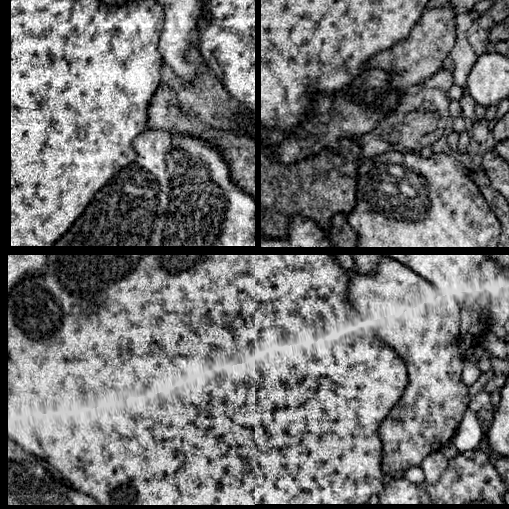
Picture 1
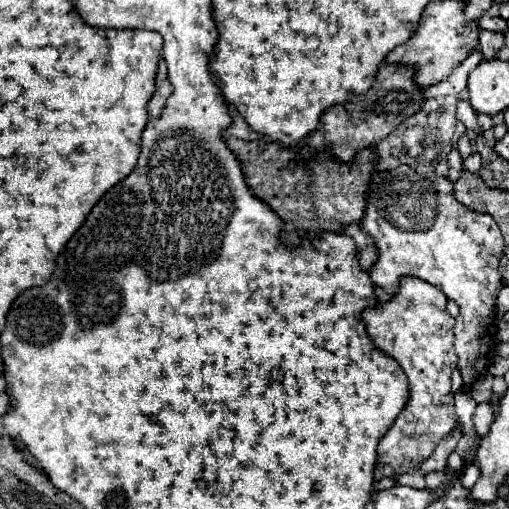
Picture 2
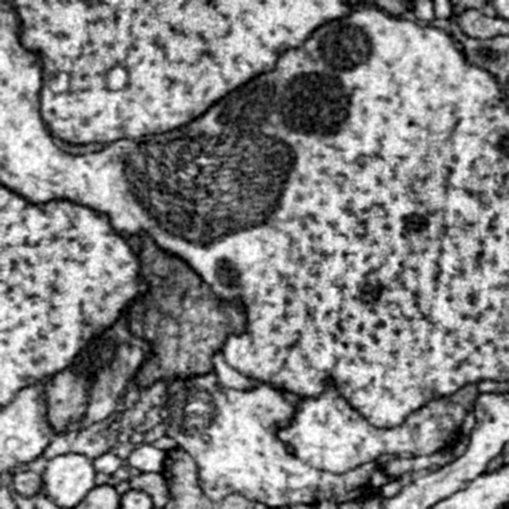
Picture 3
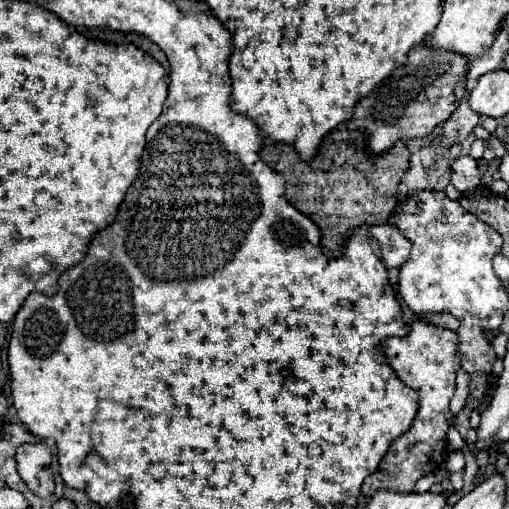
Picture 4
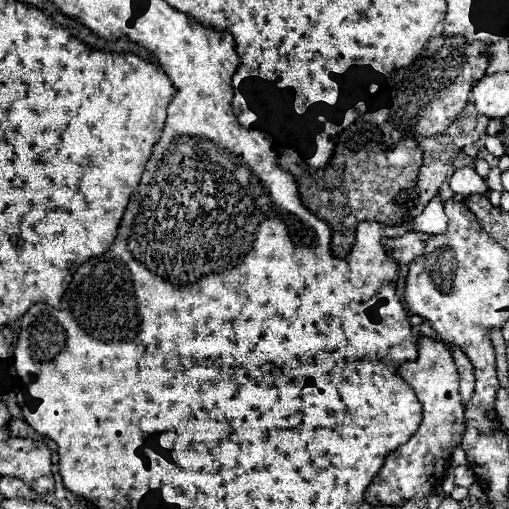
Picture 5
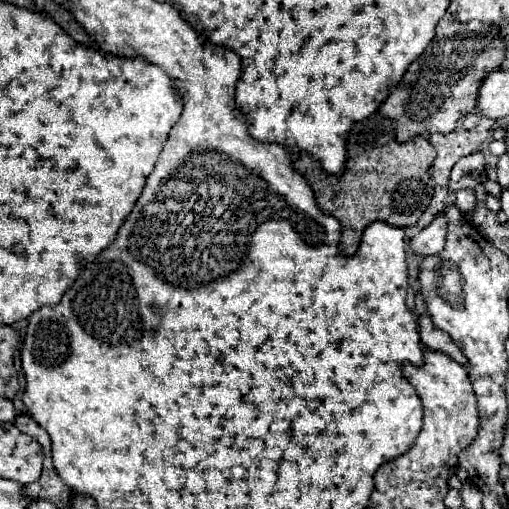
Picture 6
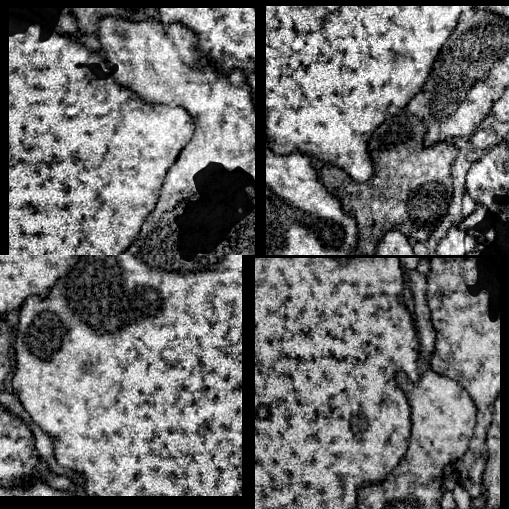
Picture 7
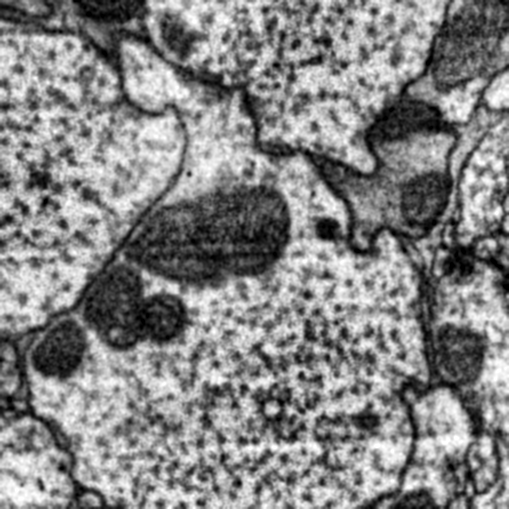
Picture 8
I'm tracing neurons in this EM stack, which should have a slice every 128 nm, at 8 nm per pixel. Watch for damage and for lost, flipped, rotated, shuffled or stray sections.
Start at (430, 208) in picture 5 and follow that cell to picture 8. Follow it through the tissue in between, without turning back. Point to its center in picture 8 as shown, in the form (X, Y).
(156, 383)

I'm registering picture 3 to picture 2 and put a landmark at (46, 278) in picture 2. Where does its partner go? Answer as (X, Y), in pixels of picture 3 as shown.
(295, 49)

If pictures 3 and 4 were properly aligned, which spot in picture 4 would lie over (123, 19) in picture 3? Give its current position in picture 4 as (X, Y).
(31, 104)

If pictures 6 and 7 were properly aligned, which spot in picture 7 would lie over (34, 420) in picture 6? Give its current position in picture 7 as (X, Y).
(21, 407)

